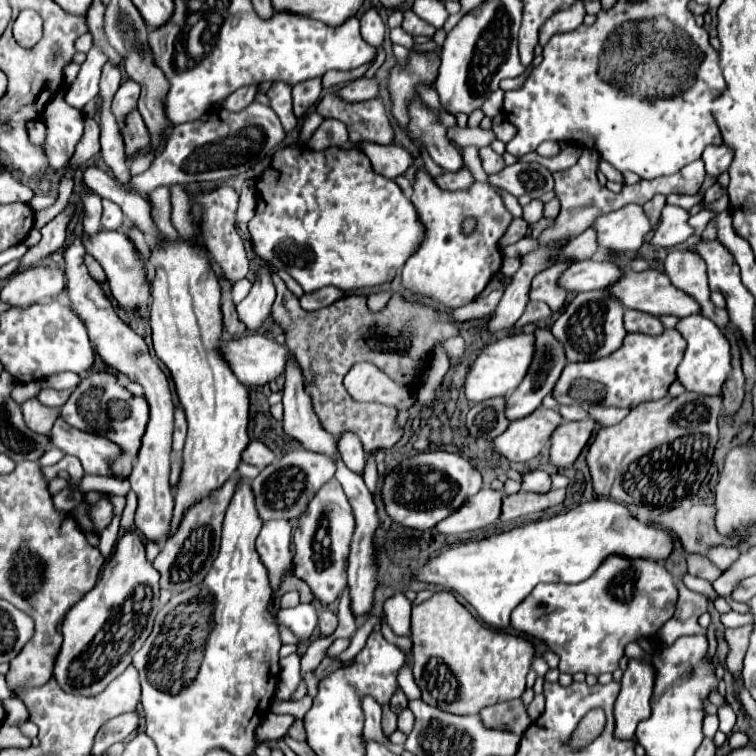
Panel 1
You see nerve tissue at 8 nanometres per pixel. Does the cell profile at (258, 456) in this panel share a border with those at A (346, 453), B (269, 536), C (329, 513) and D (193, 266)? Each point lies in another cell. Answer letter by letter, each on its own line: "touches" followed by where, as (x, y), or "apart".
A: apart
B: apart
C: apart
D: touches (243, 451)

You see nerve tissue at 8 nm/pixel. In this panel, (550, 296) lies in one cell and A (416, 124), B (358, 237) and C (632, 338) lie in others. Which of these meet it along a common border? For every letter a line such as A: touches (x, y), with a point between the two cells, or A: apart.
A: apart
B: apart
C: apart

